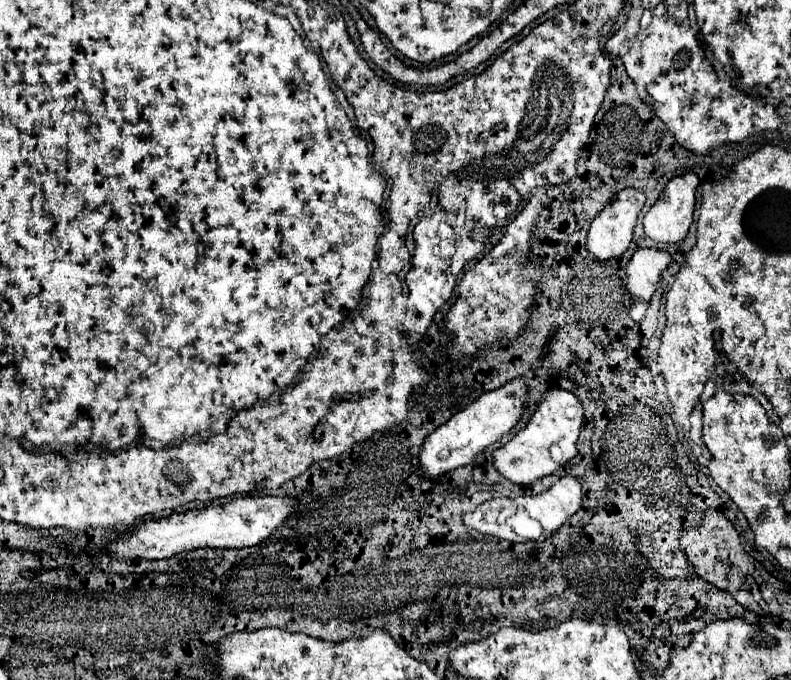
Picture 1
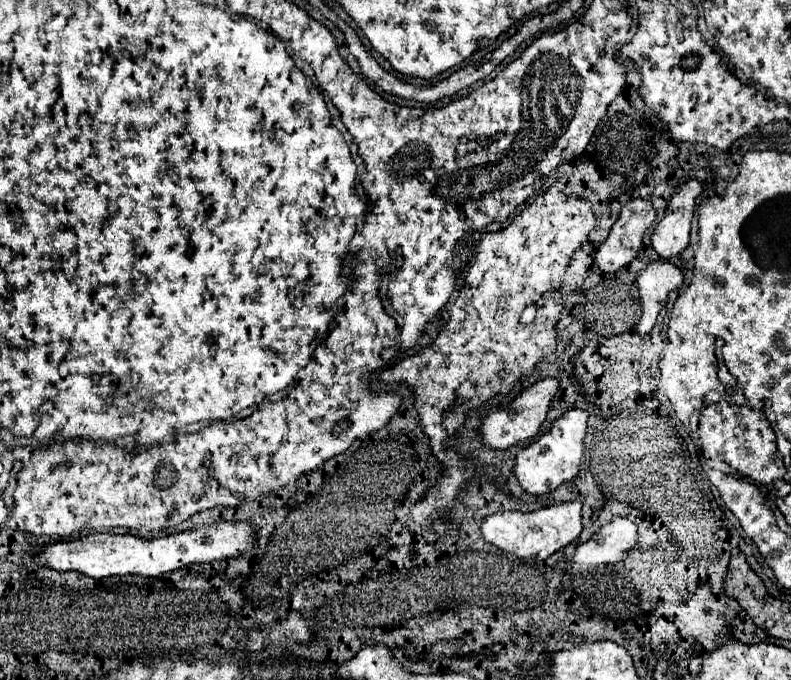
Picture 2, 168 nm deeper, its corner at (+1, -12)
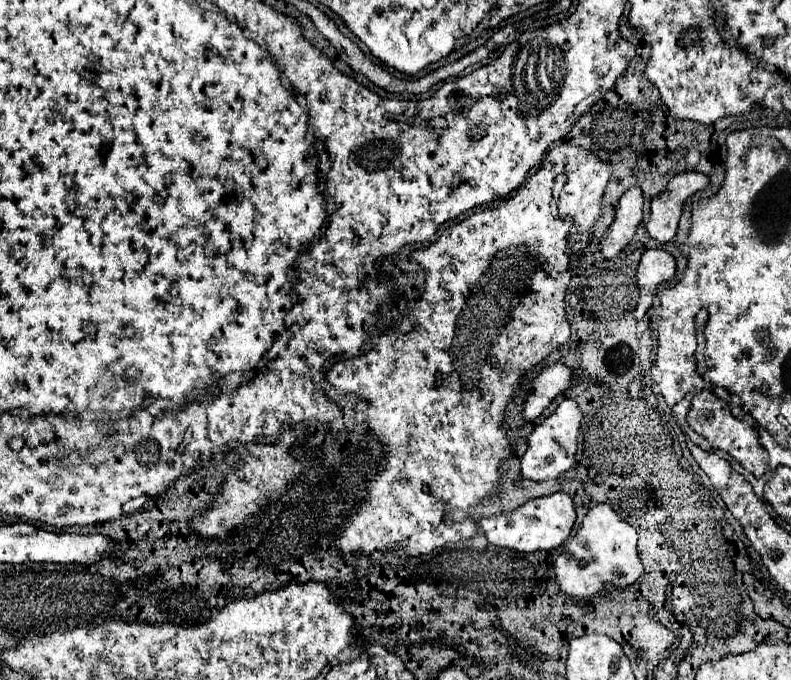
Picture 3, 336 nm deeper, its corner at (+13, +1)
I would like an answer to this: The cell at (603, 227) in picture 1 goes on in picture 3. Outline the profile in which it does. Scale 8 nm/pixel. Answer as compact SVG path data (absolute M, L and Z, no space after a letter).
M633 187L619 199L615 221L599 245L605 259L615 259L625 249L625 245L633 239L641 219L643 219L643 193L641 187Z

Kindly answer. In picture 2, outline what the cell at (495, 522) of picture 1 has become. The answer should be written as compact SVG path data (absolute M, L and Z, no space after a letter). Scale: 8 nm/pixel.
M563 502L547 508L539 508L535 512L519 512L519 510L509 510L509 512L497 512L491 514L483 520L481 534L483 540L515 554L517 558L527 558L527 560L545 560L563 546L571 544L579 534L581 534L581 502Z

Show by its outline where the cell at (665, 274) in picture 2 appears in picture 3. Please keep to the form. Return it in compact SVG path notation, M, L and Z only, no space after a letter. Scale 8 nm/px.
M649 249L643 253L639 269L637 269L637 287L639 287L639 301L635 309L635 319L643 319L647 309L653 303L653 293L657 285L671 281L675 277L677 265L671 253L663 249Z

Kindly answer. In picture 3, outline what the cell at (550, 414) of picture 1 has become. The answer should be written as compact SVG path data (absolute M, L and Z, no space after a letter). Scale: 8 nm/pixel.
M565 399L551 417L547 417L541 425L533 429L529 435L527 451L521 457L521 473L525 479L531 481L547 481L557 479L561 473L569 471L575 465L575 453L577 453L577 435L581 427L581 411L573 399Z

